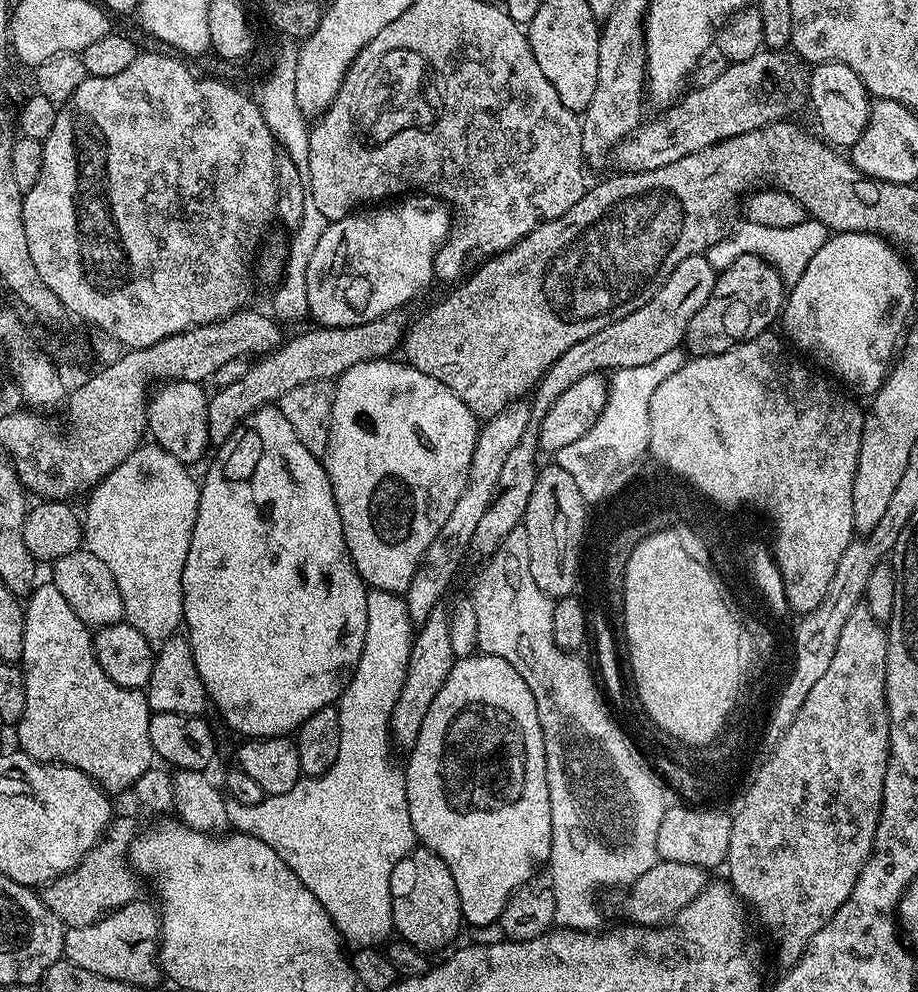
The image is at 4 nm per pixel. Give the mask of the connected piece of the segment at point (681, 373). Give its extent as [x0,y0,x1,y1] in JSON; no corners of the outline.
[648,330,864,614]

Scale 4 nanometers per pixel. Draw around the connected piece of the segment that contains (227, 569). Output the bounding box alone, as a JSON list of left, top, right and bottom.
[182,406,369,738]

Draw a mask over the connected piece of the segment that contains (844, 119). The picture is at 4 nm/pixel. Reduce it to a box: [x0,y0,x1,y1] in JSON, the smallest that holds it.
[806,62,870,150]

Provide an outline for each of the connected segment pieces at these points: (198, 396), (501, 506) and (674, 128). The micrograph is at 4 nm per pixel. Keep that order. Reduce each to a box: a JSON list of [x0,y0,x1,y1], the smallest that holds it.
[[147,380,210,466],[470,254,717,558],[614,50,802,172]]

